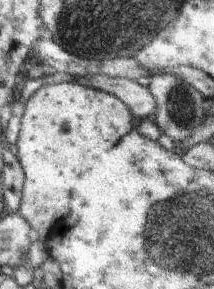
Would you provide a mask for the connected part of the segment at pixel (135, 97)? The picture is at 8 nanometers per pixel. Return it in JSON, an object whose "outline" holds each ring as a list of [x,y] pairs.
{"outline":[[[87,75],[80,77],[80,80],[77,79],[77,82],[119,98],[130,109],[136,122],[152,119],[155,114],[157,104],[150,89],[132,79],[106,75]]]}

